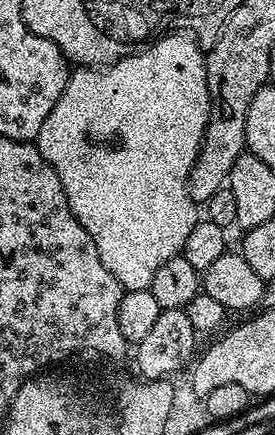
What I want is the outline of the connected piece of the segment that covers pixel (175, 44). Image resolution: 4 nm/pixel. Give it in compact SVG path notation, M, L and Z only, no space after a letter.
M167 33L157 41L151 42L145 49L111 63L105 69L74 69L70 72L70 80L60 93L60 101L52 105L52 113L44 117L44 125L40 125L40 133L36 140L38 151L56 169L56 177L60 177L60 185L64 185L64 193L68 197L70 212L88 229L88 237L96 241L96 253L100 253L100 261L104 261L104 269L116 277L123 292L149 291L152 277L156 277L156 269L164 265L164 261L172 261L172 257L183 254L185 242L189 234L200 220L199 204L192 201L188 193L188 177L192 173L192 165L202 148L202 138L206 132L206 122L210 116L210 94L206 80L206 56L203 48L186 33Z

